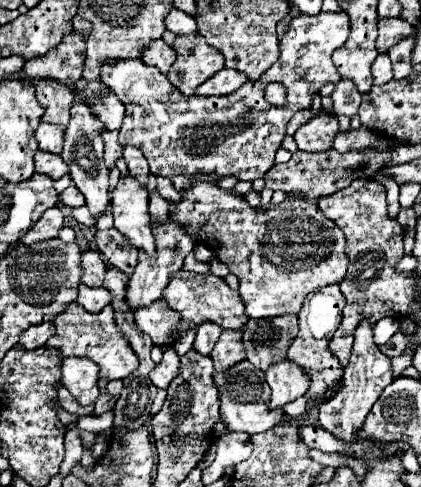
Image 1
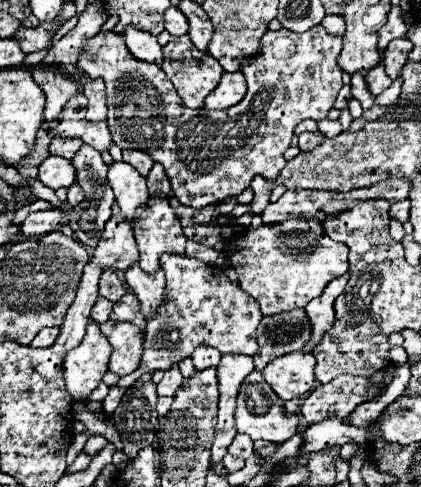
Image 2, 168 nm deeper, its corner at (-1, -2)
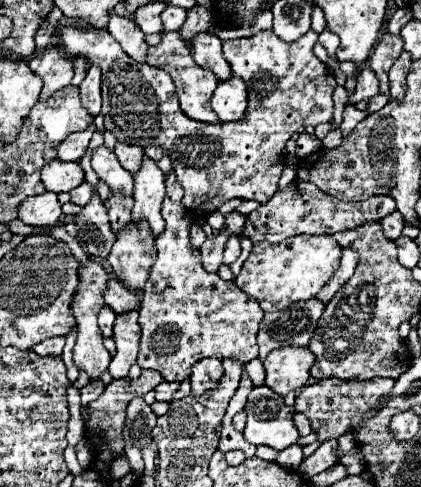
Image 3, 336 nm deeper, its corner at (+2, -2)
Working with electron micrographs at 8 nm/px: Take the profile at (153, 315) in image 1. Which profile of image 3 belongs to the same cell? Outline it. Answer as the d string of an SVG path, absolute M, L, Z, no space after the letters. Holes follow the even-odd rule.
M146 220L124 226L116 234L112 254L108 256L108 264L112 266L116 278L132 290L142 290L154 260L154 234Z

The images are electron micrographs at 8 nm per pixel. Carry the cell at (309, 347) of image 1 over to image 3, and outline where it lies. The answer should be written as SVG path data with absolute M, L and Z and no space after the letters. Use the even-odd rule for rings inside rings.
M342 248L342 258L340 258L340 266L338 270L332 274L332 278L328 280L328 284L318 292L316 298L320 298L320 302L328 304L330 298L352 278L356 266L358 266L358 252L350 250L350 248Z

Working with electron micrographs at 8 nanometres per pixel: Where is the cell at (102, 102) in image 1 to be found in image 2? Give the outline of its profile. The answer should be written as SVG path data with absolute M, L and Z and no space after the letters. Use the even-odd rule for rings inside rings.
M87 80L85 96L89 100L87 120L89 122L107 122L107 92L103 80Z

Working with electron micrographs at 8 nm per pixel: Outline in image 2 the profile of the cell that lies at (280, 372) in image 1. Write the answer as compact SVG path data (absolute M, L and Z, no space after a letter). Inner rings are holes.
M291 352L271 360L265 366L265 380L273 388L273 392L283 400L291 400L297 396L305 396L315 386L315 358L311 352Z

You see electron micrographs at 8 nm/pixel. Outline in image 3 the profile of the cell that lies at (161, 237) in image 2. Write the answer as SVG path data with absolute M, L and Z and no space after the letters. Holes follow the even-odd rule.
M144 156L142 166L134 178L134 208L132 220L146 218L152 232L160 234L164 230L164 218L160 214L160 204L164 200L164 174L154 160Z

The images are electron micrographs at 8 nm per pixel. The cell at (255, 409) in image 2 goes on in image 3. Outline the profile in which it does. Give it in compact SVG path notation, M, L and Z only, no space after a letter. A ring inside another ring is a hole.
M268 386L252 388L246 402L248 422L244 436L250 444L270 446L274 450L284 450L300 438L292 414L294 408L284 404L284 398L270 390Z

